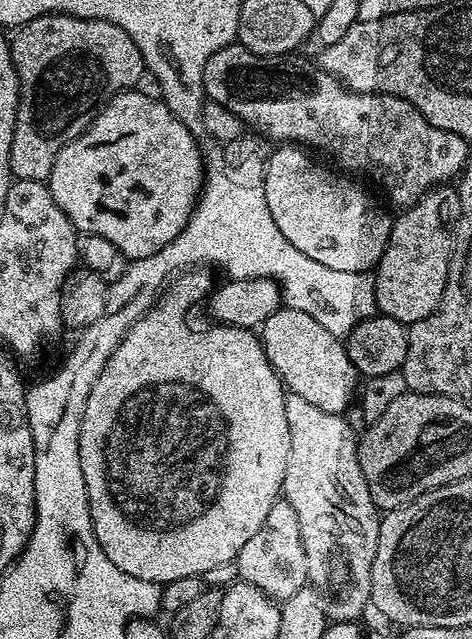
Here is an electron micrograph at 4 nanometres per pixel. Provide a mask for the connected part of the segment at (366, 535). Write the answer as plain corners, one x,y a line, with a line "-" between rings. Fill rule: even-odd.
289,394
284,400
286,405
286,421
290,425
290,457
286,457
286,477
284,478
283,498
292,506
294,513
298,513
298,529
302,537
302,549
306,553
306,573
308,583
315,587
324,598
324,614
329,620
338,623
350,623
359,620
360,614
364,611
364,606
369,606
372,598
372,562
374,553
378,545
378,533
380,532
381,516
374,500
370,497
370,489
366,485
366,477
360,468
360,459
356,456
358,446
357,432
352,432
352,427
347,423
344,415
326,413
323,409
317,409
315,405
310,405
310,401
304,400
294,394

